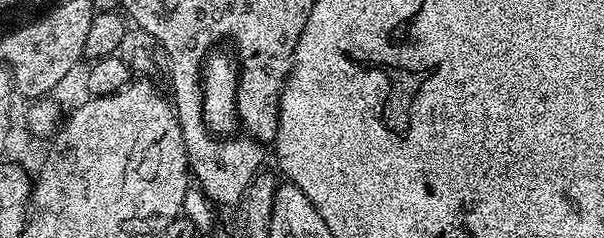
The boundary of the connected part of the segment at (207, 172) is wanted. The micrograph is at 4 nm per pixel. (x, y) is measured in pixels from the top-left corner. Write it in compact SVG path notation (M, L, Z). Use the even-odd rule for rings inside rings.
M193 111L193 125L182 125L183 141L186 145L186 156L189 158L189 169L192 178L195 180L196 186L205 192L206 197L213 205L218 208L233 207L242 202L245 198L245 191L248 190L253 178L257 176L257 172L262 170L261 151L262 144L255 139L248 137L218 137L209 130L208 125L204 121L204 111Z

